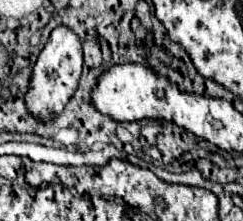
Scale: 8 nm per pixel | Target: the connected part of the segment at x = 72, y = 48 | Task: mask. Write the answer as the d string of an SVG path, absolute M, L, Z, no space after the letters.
M65 25L55 27L33 67L31 89L25 97L27 109L31 111L31 115L35 115L39 121L47 121L47 119L53 119L57 113L61 113L63 107L67 105L67 101L77 91L81 65L83 65L83 51L81 51L79 37Z

